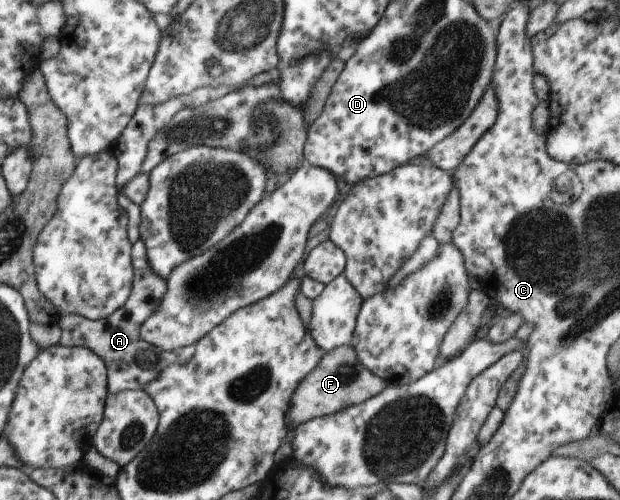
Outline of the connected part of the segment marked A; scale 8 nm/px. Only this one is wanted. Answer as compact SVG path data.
M138 238L133 245L131 261L136 261L136 293L132 293L132 301L128 301L128 305L124 304L105 318L91 320L78 314L68 314L59 321L62 334L58 344L69 348L87 347L106 362L110 394L145 389L163 369L172 364L186 363L195 352L195 344L165 352L141 338L141 325L159 308L167 290L167 283L149 268L144 242Z

